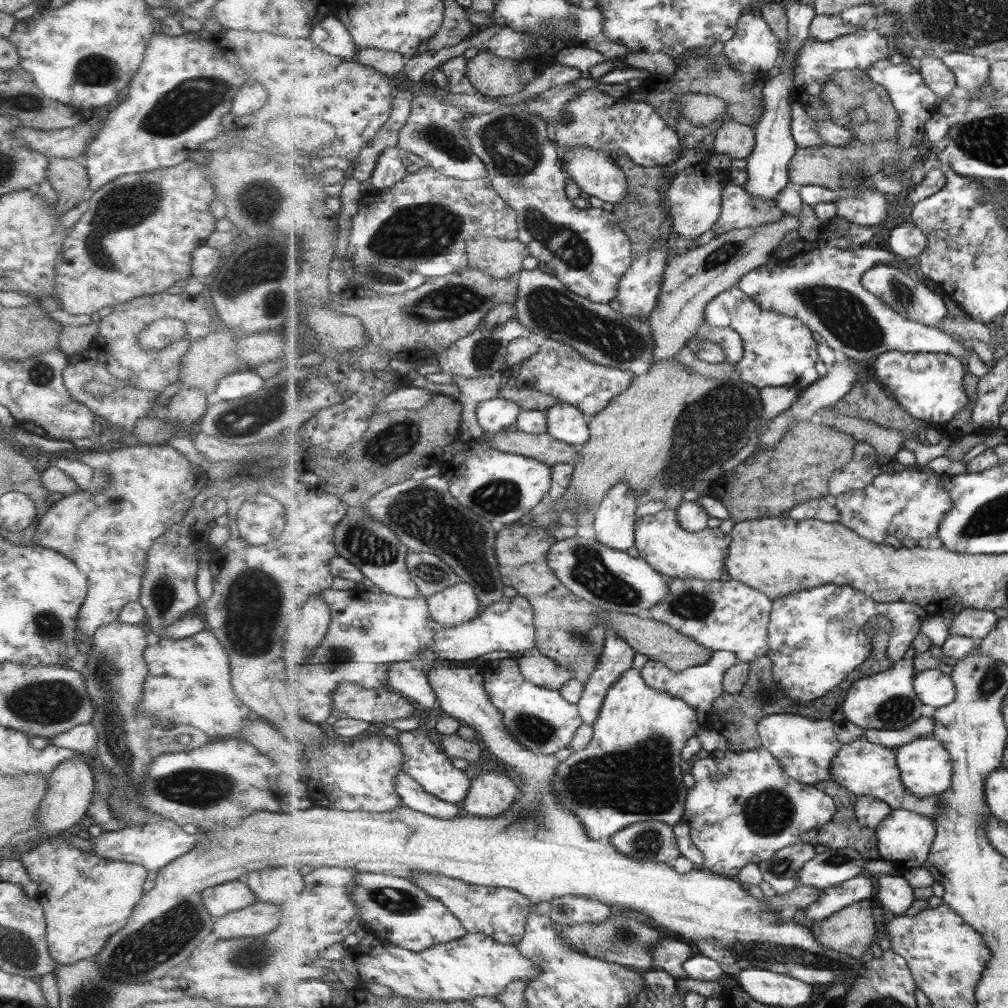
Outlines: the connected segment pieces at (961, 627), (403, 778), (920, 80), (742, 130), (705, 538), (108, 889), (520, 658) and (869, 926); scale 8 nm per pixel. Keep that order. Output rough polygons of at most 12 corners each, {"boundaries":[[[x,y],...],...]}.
{"boundaries":[[[966,608],[956,614],[951,635],[984,640],[997,628],[991,610]],[[405,771],[396,778],[404,806],[442,819],[465,816],[459,803],[427,792]],[[888,60],[866,70],[901,115],[899,145],[925,140],[938,94],[920,69]],[[728,120],[715,130],[715,154],[749,159],[755,128]],[[675,510],[636,520],[638,556],[667,577],[728,581],[732,536]],[[46,837],[18,856],[47,952],[89,959],[143,894],[138,864]],[[536,649],[510,657],[528,681],[560,689],[575,678]],[[873,902],[811,929],[830,950],[861,959],[877,934]]]}

